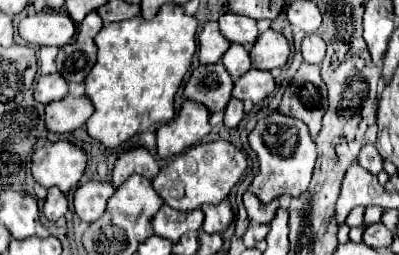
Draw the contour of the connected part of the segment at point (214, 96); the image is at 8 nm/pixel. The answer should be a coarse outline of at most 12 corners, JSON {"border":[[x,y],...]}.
{"border":[[220,62],[200,64],[184,96],[210,112],[226,108],[234,82]]}

